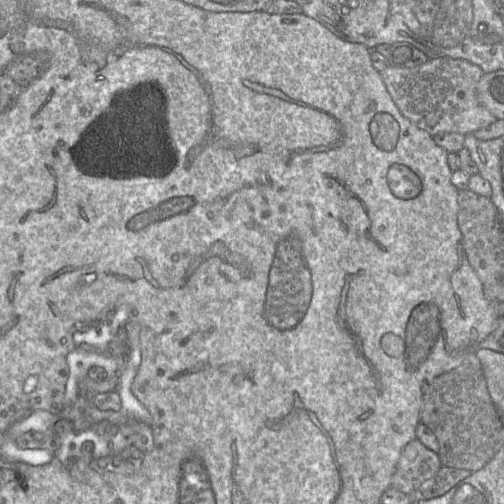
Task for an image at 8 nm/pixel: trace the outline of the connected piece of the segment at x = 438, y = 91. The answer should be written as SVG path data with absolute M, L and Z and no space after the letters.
M429 58L426 63L415 67L388 65L380 74L401 114L431 136L440 133L473 134L497 119L477 97L477 84L485 73L467 60Z

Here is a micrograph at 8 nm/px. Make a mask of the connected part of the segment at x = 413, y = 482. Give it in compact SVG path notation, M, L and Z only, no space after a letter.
M415 438L402 449L391 477L391 487L405 494L413 494L424 482L434 477L441 466L438 453Z

